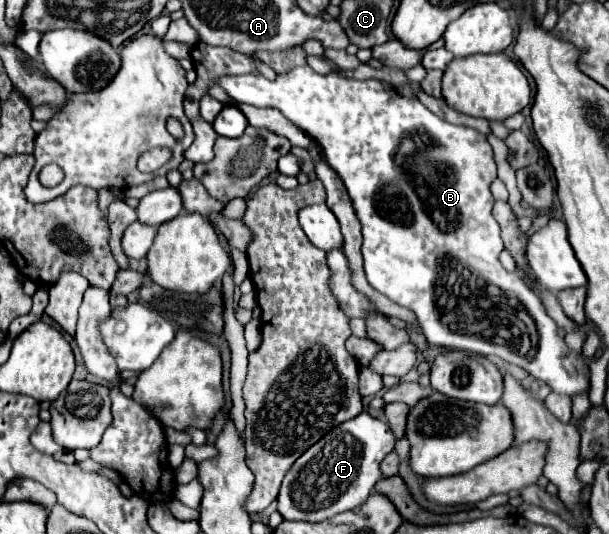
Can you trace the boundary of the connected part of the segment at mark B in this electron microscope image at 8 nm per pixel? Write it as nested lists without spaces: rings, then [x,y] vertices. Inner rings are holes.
[[[310,66],[292,68],[290,72],[278,74],[276,80],[244,74],[222,76],[214,82],[226,90],[232,100],[258,108],[278,108],[290,122],[320,144],[326,162],[342,178],[362,222],[362,256],[368,284],[392,302],[410,308],[418,316],[420,328],[430,344],[448,350],[466,350],[480,356],[494,354],[524,368],[530,376],[548,384],[556,394],[570,398],[582,392],[588,394],[590,368],[584,354],[576,354],[568,348],[566,340],[558,336],[556,322],[546,314],[542,300],[516,272],[504,270],[498,260],[504,244],[498,222],[492,216],[494,198],[490,194],[490,184],[496,178],[496,162],[484,134],[474,128],[446,122],[432,114],[420,100],[400,94],[396,88],[388,88],[380,80],[354,80],[340,72],[322,76]]]

